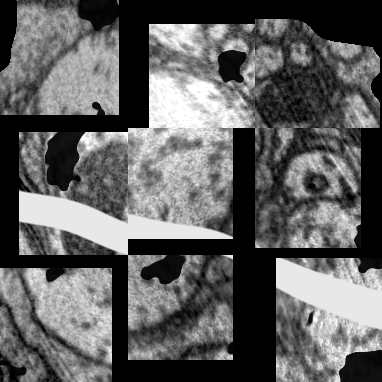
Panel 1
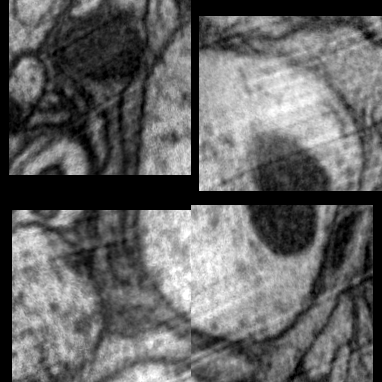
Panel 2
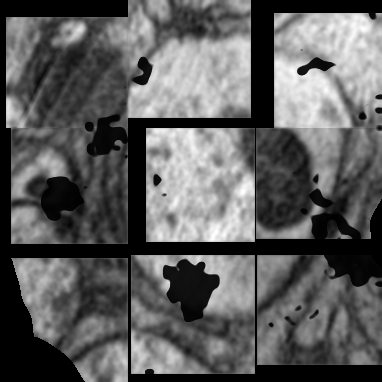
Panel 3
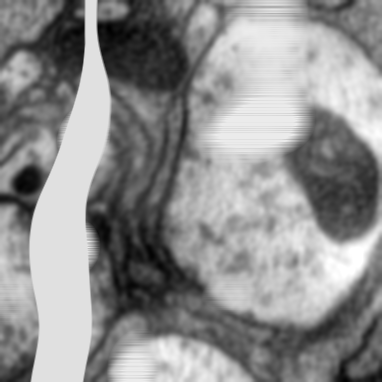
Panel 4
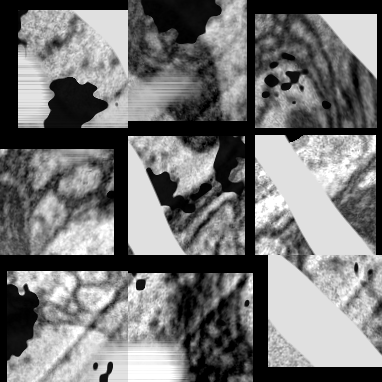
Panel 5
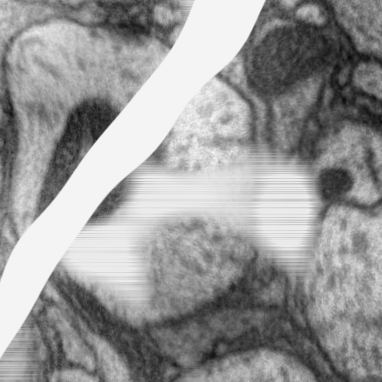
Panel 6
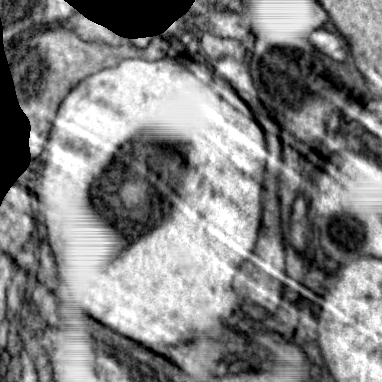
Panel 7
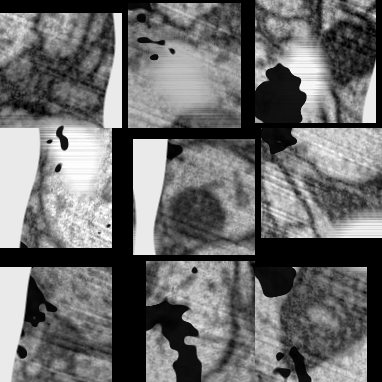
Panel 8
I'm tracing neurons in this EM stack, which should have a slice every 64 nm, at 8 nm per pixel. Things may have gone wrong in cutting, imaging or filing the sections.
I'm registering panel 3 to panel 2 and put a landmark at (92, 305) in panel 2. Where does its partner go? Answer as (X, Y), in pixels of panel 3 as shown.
(72, 283)

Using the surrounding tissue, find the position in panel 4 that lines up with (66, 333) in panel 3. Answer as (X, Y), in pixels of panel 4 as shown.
(109, 330)

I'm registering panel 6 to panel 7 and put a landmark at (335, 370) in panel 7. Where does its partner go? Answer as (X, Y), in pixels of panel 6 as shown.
(323, 341)

